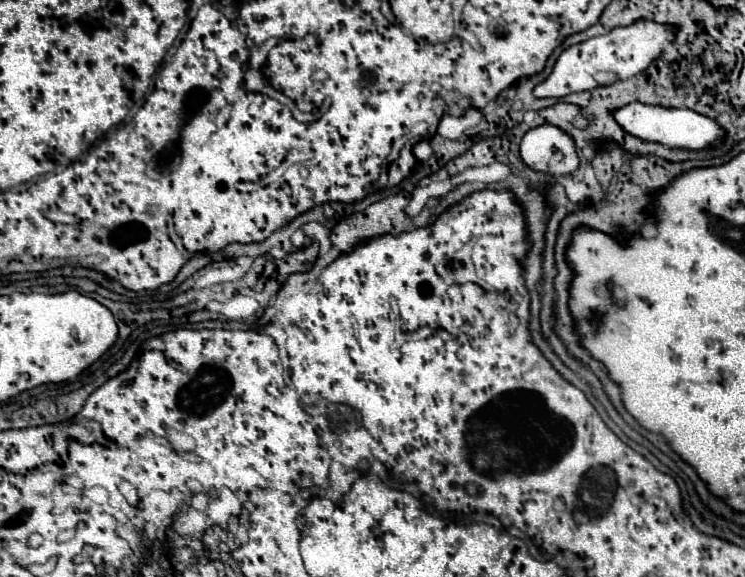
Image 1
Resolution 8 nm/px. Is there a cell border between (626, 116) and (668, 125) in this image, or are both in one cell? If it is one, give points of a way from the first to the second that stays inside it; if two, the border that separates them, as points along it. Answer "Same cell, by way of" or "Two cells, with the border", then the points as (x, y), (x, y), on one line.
Same cell, by way of (632, 126)

